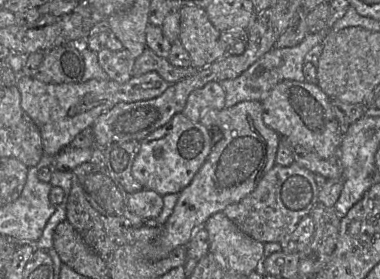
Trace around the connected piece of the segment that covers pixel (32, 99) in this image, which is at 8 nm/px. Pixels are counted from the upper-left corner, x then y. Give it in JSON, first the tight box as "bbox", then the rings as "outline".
{"bbox":[17,71,171,156],"outline":[[[151,71],[132,77],[125,83],[112,80],[89,80],[79,83],[44,84],[34,77],[19,75],[17,88],[21,95],[21,107],[38,126],[44,153],[55,156],[85,129],[91,129],[95,120],[118,103],[132,103],[156,98],[171,84],[157,72]]]}

